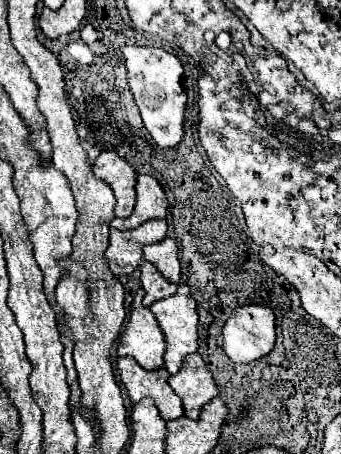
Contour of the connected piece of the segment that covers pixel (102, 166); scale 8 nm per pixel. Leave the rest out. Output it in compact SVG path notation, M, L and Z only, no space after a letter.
M100 152L100 156L92 164L92 172L112 188L116 196L116 216L130 216L136 202L136 172L132 170L132 166L114 152Z

